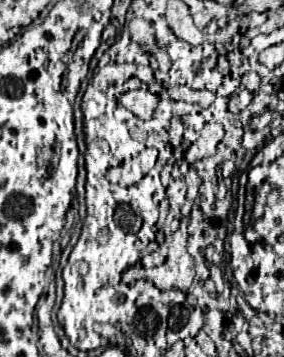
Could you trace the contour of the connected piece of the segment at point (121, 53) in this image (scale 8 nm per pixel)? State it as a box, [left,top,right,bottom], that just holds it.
[98,30,144,66]

